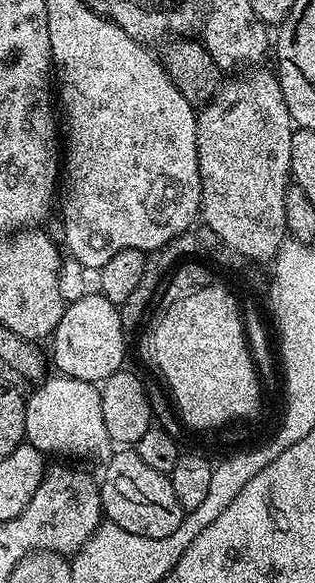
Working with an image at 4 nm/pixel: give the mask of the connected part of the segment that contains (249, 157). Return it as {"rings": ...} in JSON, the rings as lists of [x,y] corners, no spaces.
{"rings":[[[249,69],[244,73],[232,76],[233,80],[222,82],[219,90],[213,95],[211,102],[197,111],[197,157],[199,159],[199,177],[201,178],[201,209],[199,219],[202,224],[209,226],[218,234],[231,249],[242,254],[246,261],[253,259],[257,263],[268,264],[274,260],[282,242],[287,239],[285,230],[285,188],[290,184],[291,176],[289,166],[291,165],[291,137],[295,130],[295,124],[291,113],[287,109],[287,101],[283,101],[283,89],[272,70]]]}

